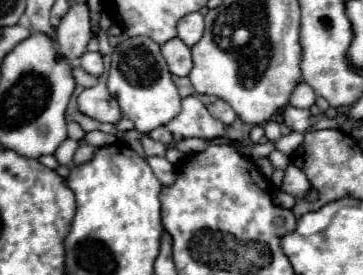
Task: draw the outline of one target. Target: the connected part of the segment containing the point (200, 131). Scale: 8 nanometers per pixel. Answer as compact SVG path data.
M195 96L181 100L181 112L165 128L175 142L185 138L217 138L225 134L225 124L215 120Z

